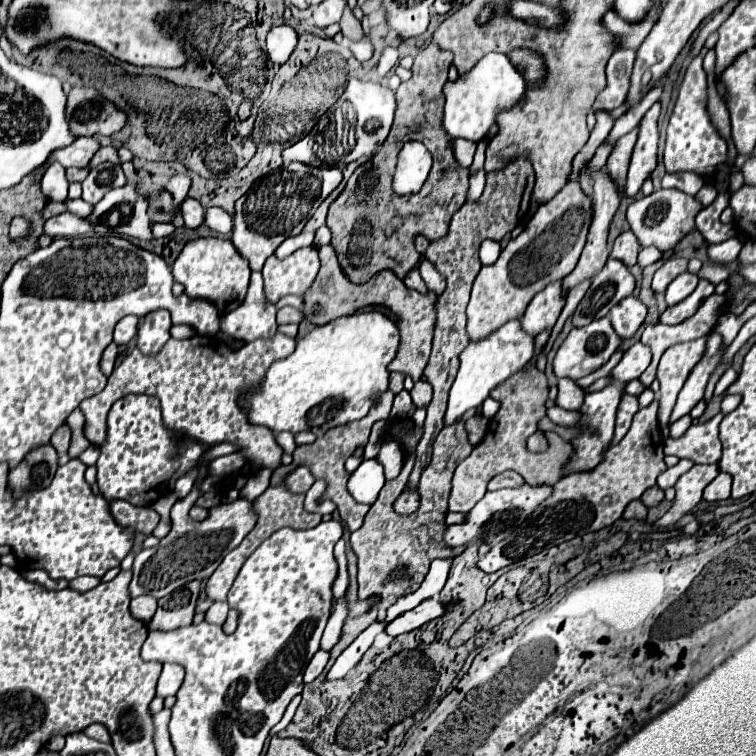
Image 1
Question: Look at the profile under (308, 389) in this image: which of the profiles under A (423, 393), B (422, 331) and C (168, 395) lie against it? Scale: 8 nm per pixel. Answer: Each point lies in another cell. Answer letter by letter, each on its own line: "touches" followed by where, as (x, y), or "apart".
A: apart
B: touches (398, 345)
C: touches (257, 385)

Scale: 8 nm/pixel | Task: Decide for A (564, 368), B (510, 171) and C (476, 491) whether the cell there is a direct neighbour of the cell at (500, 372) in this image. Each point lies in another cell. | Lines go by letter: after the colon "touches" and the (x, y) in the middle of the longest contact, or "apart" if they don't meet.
A: apart
B: touches (453, 382)
C: touches (508, 377)

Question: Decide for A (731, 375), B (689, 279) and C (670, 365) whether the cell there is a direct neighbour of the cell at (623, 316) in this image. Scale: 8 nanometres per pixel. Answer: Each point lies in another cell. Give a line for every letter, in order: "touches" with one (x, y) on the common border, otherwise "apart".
A: apart
B: apart
C: apart

